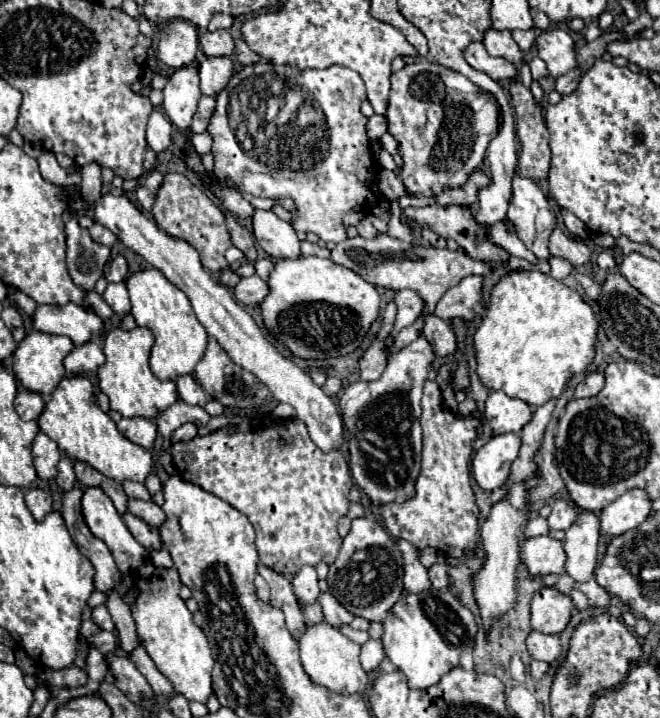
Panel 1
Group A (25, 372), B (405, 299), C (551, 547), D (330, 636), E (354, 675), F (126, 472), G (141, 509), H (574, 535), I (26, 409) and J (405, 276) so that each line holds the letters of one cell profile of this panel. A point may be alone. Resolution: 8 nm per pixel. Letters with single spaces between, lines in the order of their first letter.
A
B
C
D E
F
G
H
I
J

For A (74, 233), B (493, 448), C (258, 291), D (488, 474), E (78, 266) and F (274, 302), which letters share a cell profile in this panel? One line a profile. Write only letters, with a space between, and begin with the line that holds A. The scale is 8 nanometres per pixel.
A E
B D
C
F

